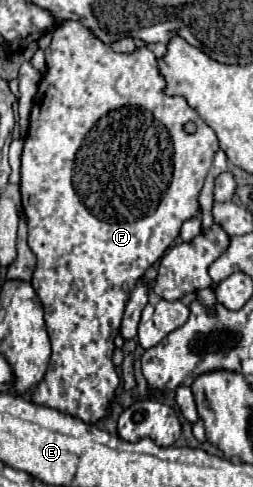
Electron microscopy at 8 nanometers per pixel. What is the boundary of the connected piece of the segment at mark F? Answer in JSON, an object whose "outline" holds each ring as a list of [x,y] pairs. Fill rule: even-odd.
{"outline":[[[69,22],[53,32],[51,46],[45,50],[45,60],[47,60],[47,72],[45,72],[45,76],[39,84],[39,90],[35,94],[35,100],[33,100],[29,130],[27,130],[25,148],[21,154],[23,210],[27,216],[27,224],[29,224],[29,248],[37,256],[37,270],[33,274],[31,284],[35,288],[37,296],[41,298],[41,304],[45,310],[45,324],[47,324],[47,332],[51,338],[51,350],[53,350],[47,374],[31,390],[31,400],[35,404],[49,406],[49,408],[55,408],[59,412],[79,416],[87,424],[95,424],[111,414],[111,400],[113,400],[113,394],[119,386],[119,376],[115,372],[111,356],[115,350],[113,340],[119,332],[125,304],[129,302],[129,296],[131,296],[135,284],[141,280],[141,276],[147,272],[147,268],[151,268],[173,246],[175,238],[179,238],[183,222],[193,220],[199,214],[199,210],[201,210],[199,192],[203,188],[203,182],[205,182],[205,176],[207,176],[209,166],[213,162],[213,156],[219,150],[219,142],[217,142],[215,132],[199,118],[199,114],[187,104],[185,98],[181,98],[181,96],[169,98],[163,94],[165,80],[157,70],[155,54],[147,48],[137,48],[133,54],[117,54],[111,50],[109,44],[101,44],[101,40],[97,40],[83,24]],[[189,120],[197,124],[195,134],[185,134],[185,130],[183,130],[183,124]]]}

